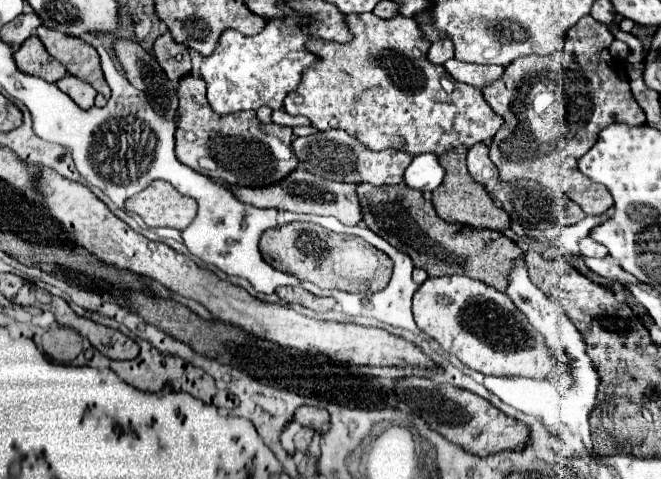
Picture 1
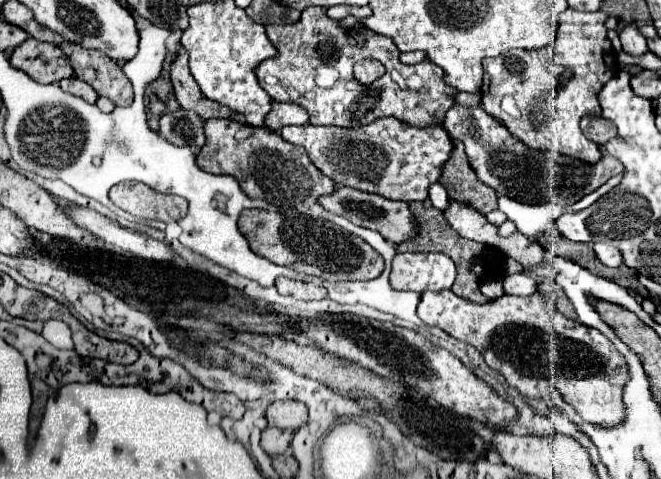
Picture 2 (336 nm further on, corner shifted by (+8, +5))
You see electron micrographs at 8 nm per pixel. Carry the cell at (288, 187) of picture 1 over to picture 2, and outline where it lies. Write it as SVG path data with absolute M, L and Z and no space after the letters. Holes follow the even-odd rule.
M336 187L336 193L330 193L330 195L320 197L318 203L328 213L342 215L348 221L352 221L354 225L374 229L384 239L388 239L392 243L402 243L402 241L406 241L406 239L410 239L410 237L416 235L416 225L412 221L408 203L392 201L392 199L386 199L386 197L380 197L380 195L372 195L372 193L366 193L366 191L356 191L352 187Z

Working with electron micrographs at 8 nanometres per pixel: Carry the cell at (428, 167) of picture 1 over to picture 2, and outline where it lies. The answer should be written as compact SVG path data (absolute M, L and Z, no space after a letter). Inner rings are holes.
M432 183L432 185L428 187L428 193L430 193L430 201L432 201L432 205L434 205L436 209L440 209L440 211L444 211L446 205L450 203L448 197L446 197L446 191L442 189L440 183Z

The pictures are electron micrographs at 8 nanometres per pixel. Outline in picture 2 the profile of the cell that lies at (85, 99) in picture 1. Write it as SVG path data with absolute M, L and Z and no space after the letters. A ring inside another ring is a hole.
M76 77L62 79L62 81L60 81L60 89L66 91L66 93L70 93L70 95L82 97L82 99L88 101L88 103L96 103L96 99L98 99L98 93L96 93L88 83L84 83L84 81L76 79Z

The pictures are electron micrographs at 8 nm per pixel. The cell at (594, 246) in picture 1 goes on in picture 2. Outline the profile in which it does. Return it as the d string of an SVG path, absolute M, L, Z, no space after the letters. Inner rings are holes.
M596 243L594 251L596 251L596 257L600 259L600 263L604 263L606 267L620 267L622 265L622 255L614 245Z

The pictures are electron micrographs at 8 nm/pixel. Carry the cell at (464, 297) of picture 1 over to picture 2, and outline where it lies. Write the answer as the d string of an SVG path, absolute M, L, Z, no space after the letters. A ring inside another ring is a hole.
M444 289L440 293L436 291L424 291L420 295L418 303L418 317L428 327L438 327L452 335L454 339L460 339L472 347L476 347L486 365L508 381L510 387L518 389L528 399L542 399L546 387L556 387L562 395L562 399L576 409L576 413L590 423L612 427L622 421L622 385L628 381L628 369L624 377L624 359L622 355L612 347L612 343L598 333L596 329L584 327L578 321L566 319L560 315L554 307L550 307L548 297L540 297L538 293L528 297L516 297L516 295L502 295L498 299L492 299L484 305L476 305L472 301L466 301L458 295L454 295L450 289Z

